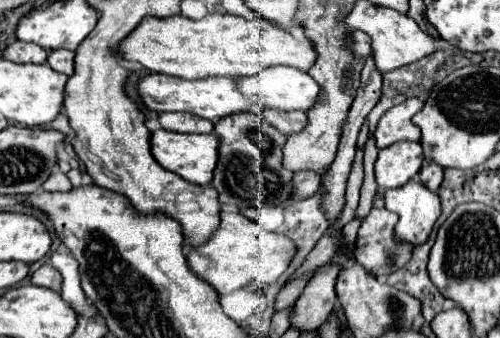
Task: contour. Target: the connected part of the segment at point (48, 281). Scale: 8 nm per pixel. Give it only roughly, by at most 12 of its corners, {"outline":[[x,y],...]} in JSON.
{"outline":[[44,263],[32,273],[30,283],[62,289],[62,275]]}

